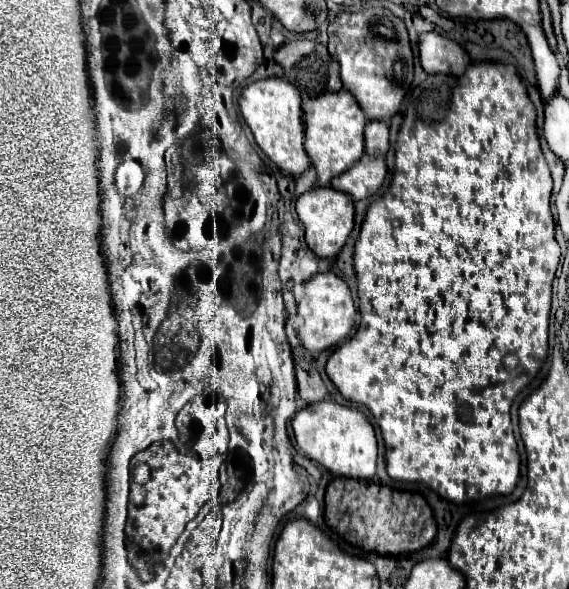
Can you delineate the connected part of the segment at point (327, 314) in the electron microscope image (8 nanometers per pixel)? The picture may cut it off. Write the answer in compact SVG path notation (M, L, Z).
M331 271L317 273L305 283L305 295L297 305L297 315L303 321L303 325L299 327L299 337L309 353L319 353L347 339L355 325L355 305L347 283Z

